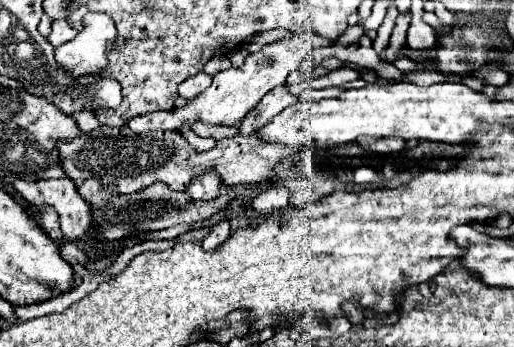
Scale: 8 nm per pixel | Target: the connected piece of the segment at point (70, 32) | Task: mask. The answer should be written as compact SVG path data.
M55 20L55 22L53 22L53 32L47 36L47 42L49 42L53 48L57 48L57 46L69 42L75 34L77 34L77 30L71 28L71 26L67 24L67 20Z

